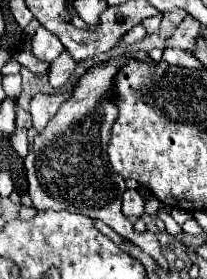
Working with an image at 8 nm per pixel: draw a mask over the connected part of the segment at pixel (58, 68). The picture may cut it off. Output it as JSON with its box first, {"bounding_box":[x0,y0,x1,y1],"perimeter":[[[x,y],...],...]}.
{"bounding_box":[49,52,75,88],"perimeter":[[[63,52],[51,66],[49,70],[49,84],[53,88],[63,88],[67,82],[69,82],[69,76],[73,74],[75,70],[75,62],[71,60],[71,56],[67,56],[67,52]]]}

